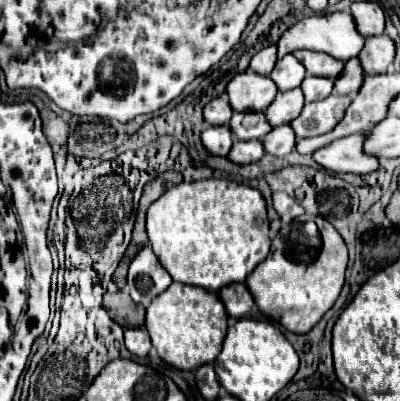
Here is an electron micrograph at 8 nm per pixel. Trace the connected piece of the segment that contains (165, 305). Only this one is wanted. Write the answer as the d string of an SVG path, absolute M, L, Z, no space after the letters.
M171 283L169 289L149 305L145 327L159 357L177 369L189 371L215 361L227 333L227 313L217 293L209 293L207 289L197 289L193 285Z

